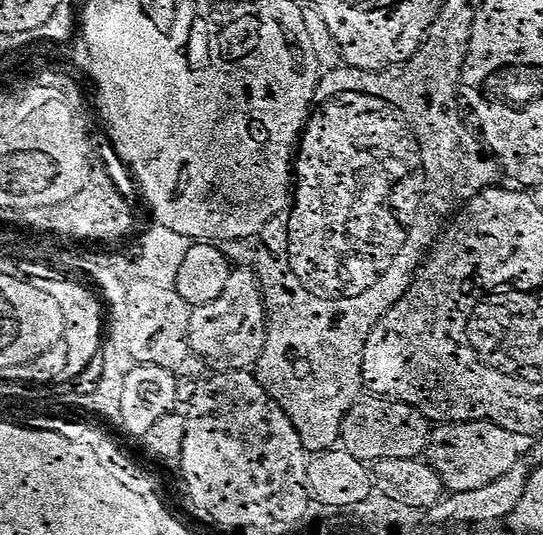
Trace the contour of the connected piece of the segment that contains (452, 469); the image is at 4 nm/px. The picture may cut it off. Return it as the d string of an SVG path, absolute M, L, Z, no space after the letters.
M453 423L437 426L431 432L426 455L449 492L473 491L510 473L510 469L521 462L520 443L517 436L511 435L496 423Z

